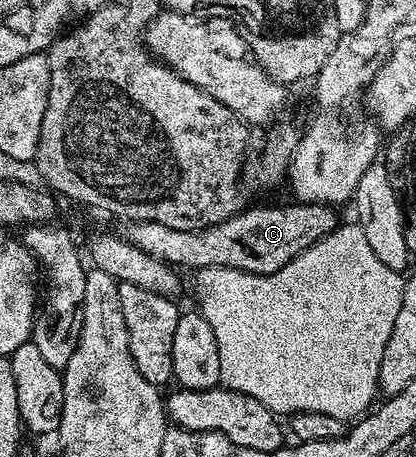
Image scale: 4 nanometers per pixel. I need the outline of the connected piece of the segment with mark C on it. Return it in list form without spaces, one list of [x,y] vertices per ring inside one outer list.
[[[293,201],[292,206],[258,206],[254,210],[243,209],[232,218],[219,222],[214,226],[207,226],[205,230],[175,230],[166,228],[164,224],[153,222],[128,222],[126,238],[133,242],[142,252],[152,258],[171,264],[173,267],[192,266],[225,266],[251,274],[273,274],[278,268],[286,268],[299,254],[309,250],[314,243],[322,240],[335,230],[338,225],[337,211],[331,206],[323,206],[317,202]]]

